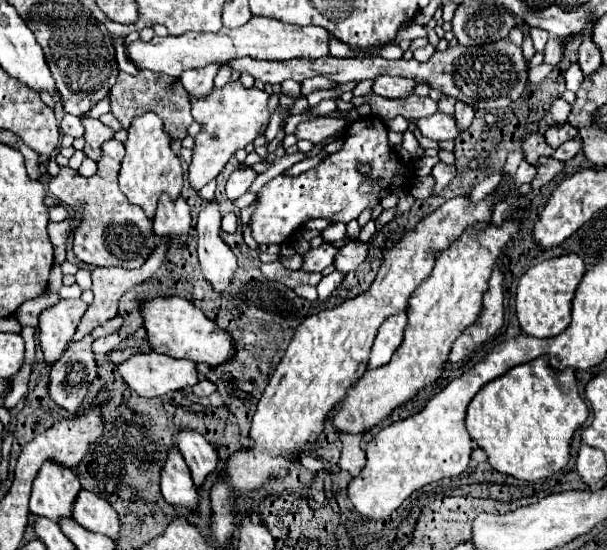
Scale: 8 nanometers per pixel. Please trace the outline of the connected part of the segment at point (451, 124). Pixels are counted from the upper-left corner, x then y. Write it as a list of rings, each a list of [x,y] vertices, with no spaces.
[[[435,113],[431,117],[425,117],[425,119],[419,119],[417,121],[417,129],[429,137],[429,139],[435,139],[435,141],[445,141],[445,139],[455,139],[461,129],[457,127],[457,121],[451,117],[451,115],[445,115],[445,113]]]

